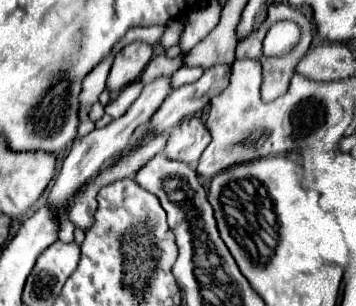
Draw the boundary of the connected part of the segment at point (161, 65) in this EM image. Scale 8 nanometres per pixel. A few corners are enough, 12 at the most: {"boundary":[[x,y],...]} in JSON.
{"boundary":[[184,52],[168,58],[156,54],[142,72],[144,84],[152,78],[174,74],[184,64]]}

